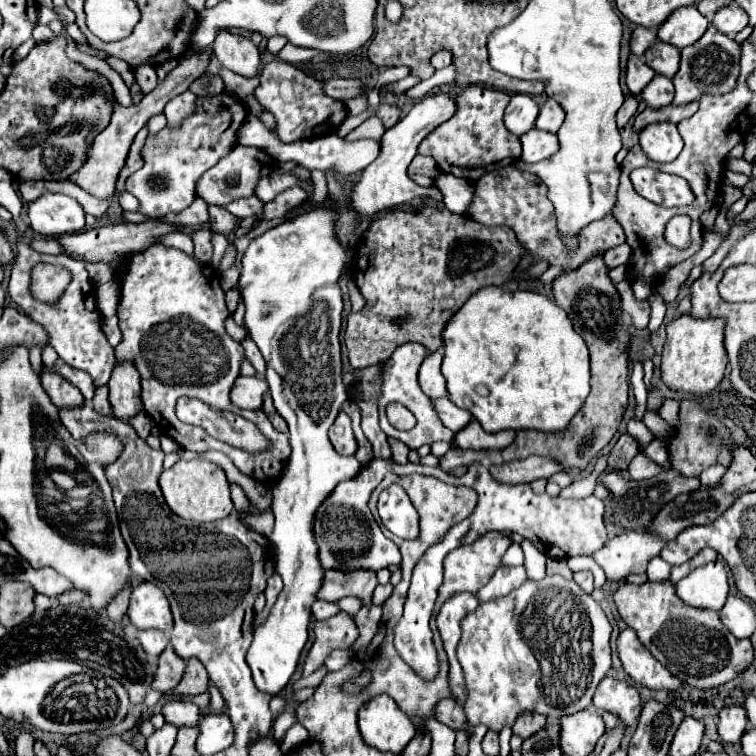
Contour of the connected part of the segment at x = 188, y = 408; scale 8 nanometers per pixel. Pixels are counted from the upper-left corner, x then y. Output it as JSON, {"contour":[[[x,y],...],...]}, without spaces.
{"contour":[[[179,398],[177,416],[187,424],[199,424],[217,440],[223,440],[243,450],[267,450],[269,440],[257,430],[257,426],[239,414],[217,412],[209,404],[197,398]]]}

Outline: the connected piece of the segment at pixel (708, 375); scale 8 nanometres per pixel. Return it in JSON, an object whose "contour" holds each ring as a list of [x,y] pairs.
{"contour":[[[689,314],[675,318],[667,326],[667,342],[661,360],[661,380],[667,388],[675,392],[685,392],[691,396],[711,396],[719,386],[727,368],[727,352],[723,348],[725,322],[721,318],[697,320]]]}

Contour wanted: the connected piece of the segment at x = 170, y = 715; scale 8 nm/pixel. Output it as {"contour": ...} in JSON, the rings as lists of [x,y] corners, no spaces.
{"contour":[[[171,698],[163,706],[163,716],[171,726],[195,726],[199,722],[199,708],[185,698]]]}

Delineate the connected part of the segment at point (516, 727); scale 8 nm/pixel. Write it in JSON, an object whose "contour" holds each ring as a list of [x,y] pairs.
{"contour":[[[525,712],[517,718],[517,722],[513,724],[513,734],[519,736],[521,740],[531,738],[535,732],[539,732],[545,726],[547,718],[543,714],[535,714],[535,712]]]}

